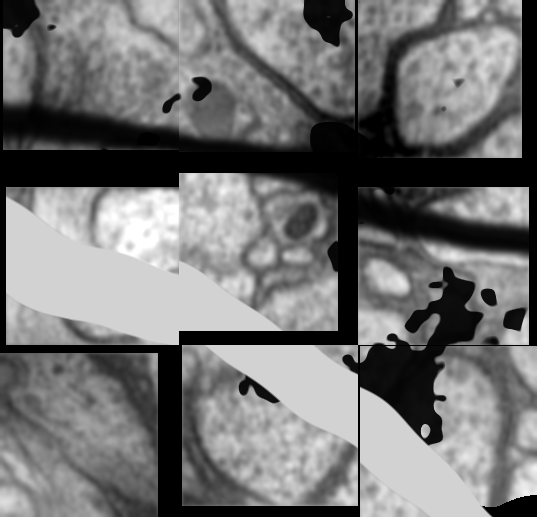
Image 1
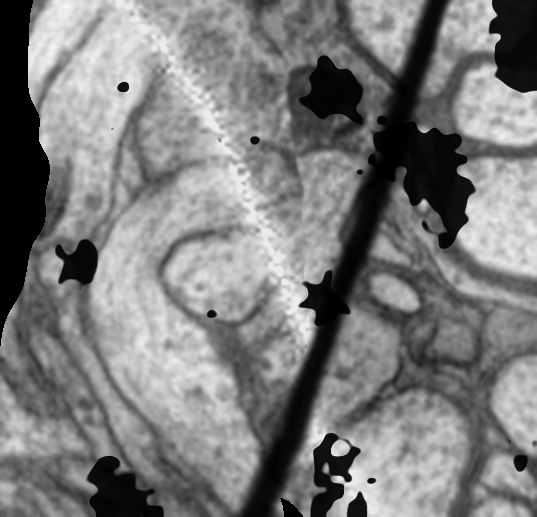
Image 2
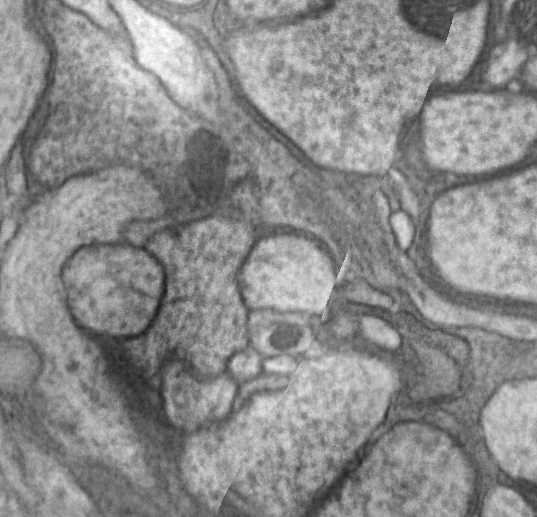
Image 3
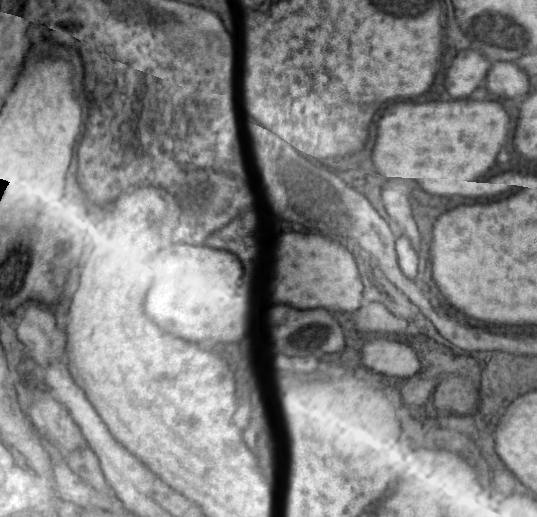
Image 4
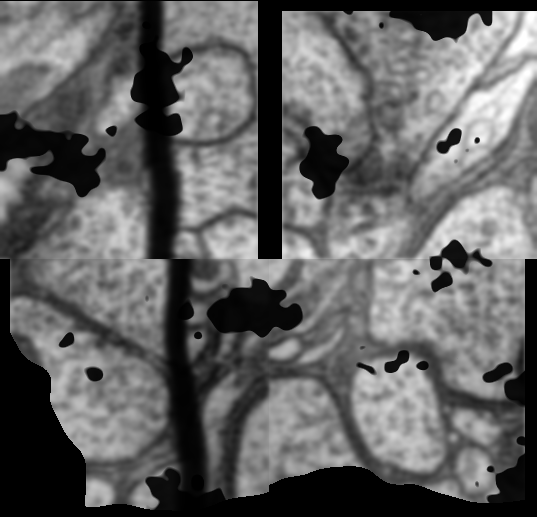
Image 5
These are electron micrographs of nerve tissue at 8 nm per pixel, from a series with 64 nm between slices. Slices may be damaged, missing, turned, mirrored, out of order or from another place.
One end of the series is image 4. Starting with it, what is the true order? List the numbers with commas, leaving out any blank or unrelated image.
4, 2, 1, 3, 5

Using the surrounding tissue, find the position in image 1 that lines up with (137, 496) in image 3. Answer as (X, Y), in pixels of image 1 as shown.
(141, 484)

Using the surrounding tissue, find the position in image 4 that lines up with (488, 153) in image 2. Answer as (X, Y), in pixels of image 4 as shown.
(464, 204)

